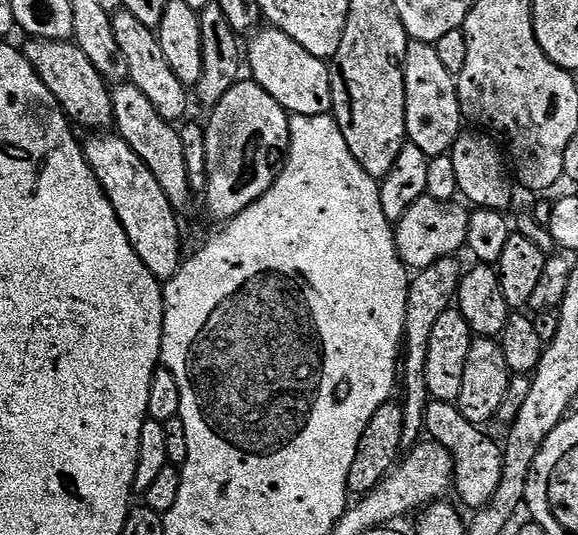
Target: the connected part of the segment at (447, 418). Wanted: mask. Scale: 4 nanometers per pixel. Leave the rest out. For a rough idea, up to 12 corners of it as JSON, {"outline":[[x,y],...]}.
{"outline":[[452,402],[429,403],[427,435],[453,458],[472,510],[503,477],[501,445]]}

